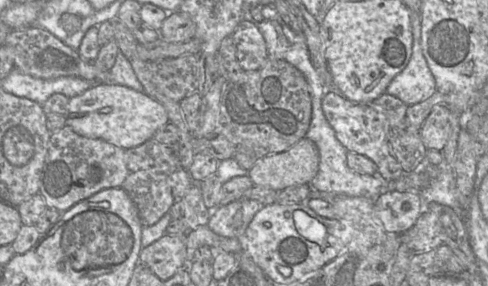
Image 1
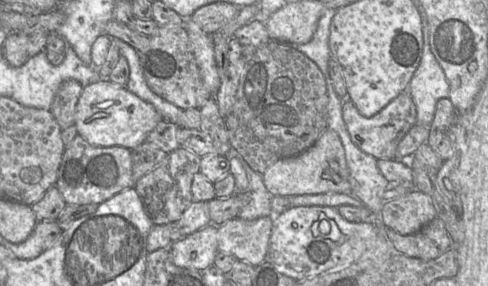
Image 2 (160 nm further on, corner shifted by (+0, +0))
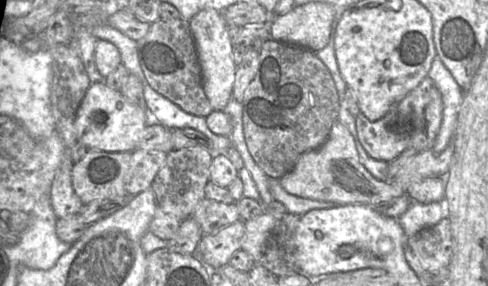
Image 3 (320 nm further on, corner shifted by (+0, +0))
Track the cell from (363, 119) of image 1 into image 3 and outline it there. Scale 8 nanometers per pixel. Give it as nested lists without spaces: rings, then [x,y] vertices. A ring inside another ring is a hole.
[[[426,76],[417,87],[394,104],[381,119],[370,121],[360,112],[355,117],[355,125],[359,141],[368,155],[376,160],[391,162],[408,148],[414,148],[418,152],[432,150],[442,118],[441,93],[434,81]]]

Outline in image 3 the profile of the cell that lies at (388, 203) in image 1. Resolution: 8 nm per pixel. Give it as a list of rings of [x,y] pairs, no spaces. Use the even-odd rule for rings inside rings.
[[[444,199],[441,202],[426,204],[412,201],[398,221],[405,235],[410,237],[426,227],[435,225],[445,217],[448,217],[448,205]]]

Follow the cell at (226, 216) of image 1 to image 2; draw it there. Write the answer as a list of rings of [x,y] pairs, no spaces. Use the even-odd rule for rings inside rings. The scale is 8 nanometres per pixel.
[[[239,157],[248,177],[249,186],[247,191],[251,196],[250,202],[242,207],[238,213],[239,219],[255,220],[261,217],[273,215],[271,211],[272,195],[267,190],[262,174],[250,168],[250,166]]]

